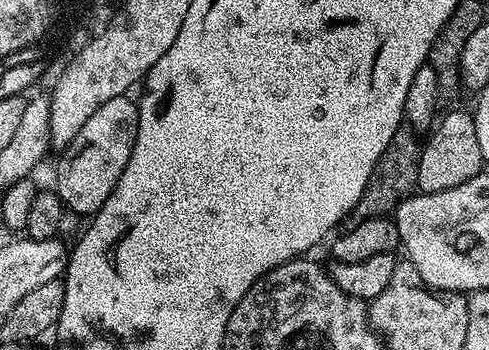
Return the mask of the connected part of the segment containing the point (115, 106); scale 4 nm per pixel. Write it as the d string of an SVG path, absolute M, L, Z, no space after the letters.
M124 94L112 97L112 101L104 101L100 109L84 121L84 129L80 129L80 133L76 133L73 141L61 152L62 164L58 167L56 190L63 204L78 215L90 217L102 208L132 157L138 136L138 103L130 98L129 94Z

